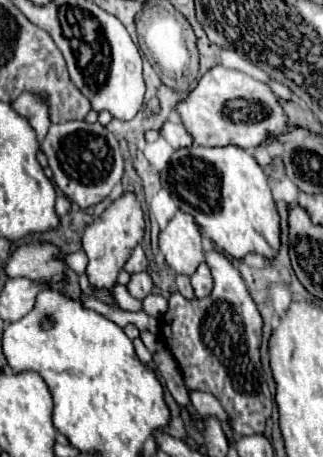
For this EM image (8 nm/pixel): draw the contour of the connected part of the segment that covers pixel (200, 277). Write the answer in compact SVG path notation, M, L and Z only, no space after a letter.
M201 264L197 268L197 272L191 276L191 286L193 286L197 298L203 298L203 296L207 296L211 292L213 278L211 278L211 272L209 272L207 264Z

